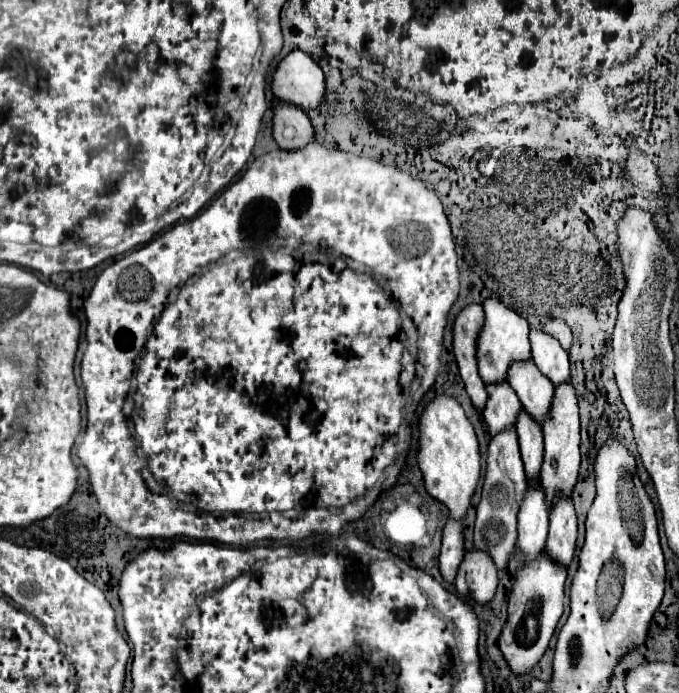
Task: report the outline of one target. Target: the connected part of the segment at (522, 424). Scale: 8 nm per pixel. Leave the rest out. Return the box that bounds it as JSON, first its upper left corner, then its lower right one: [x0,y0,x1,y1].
[516,411,544,483]

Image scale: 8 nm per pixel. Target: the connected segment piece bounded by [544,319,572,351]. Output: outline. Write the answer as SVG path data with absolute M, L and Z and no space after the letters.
M550 319L544 327L544 331L548 335L552 335L554 339L558 339L558 343L568 351L570 345L572 345L572 333L568 329L568 325L562 321L562 319Z

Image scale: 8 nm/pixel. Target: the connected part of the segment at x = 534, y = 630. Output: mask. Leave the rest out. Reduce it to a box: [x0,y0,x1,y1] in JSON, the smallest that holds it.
[498,553,566,675]

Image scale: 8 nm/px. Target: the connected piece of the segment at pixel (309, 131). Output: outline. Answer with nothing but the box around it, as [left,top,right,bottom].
[272,101,314,149]

